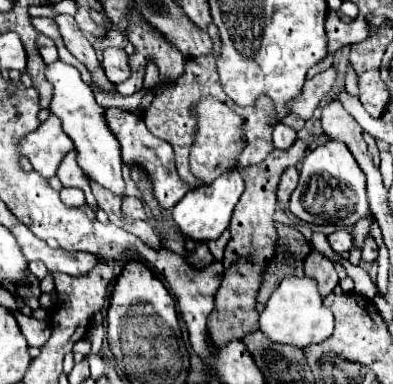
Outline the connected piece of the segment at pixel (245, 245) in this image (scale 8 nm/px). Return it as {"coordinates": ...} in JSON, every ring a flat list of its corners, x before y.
{"coordinates":[[296,140,288,150,274,150,266,160,254,166,246,166,240,170,242,180,246,184,244,194,234,208,230,220,230,242,224,250,224,280,220,290,216,292,214,310,208,318,208,338,210,342,220,348,232,340,242,340,246,334,258,330,258,312,256,312,256,294,260,288,260,276,274,254,274,220,272,214,276,210,276,186,282,172,288,166,296,166,306,152,306,144]]}

